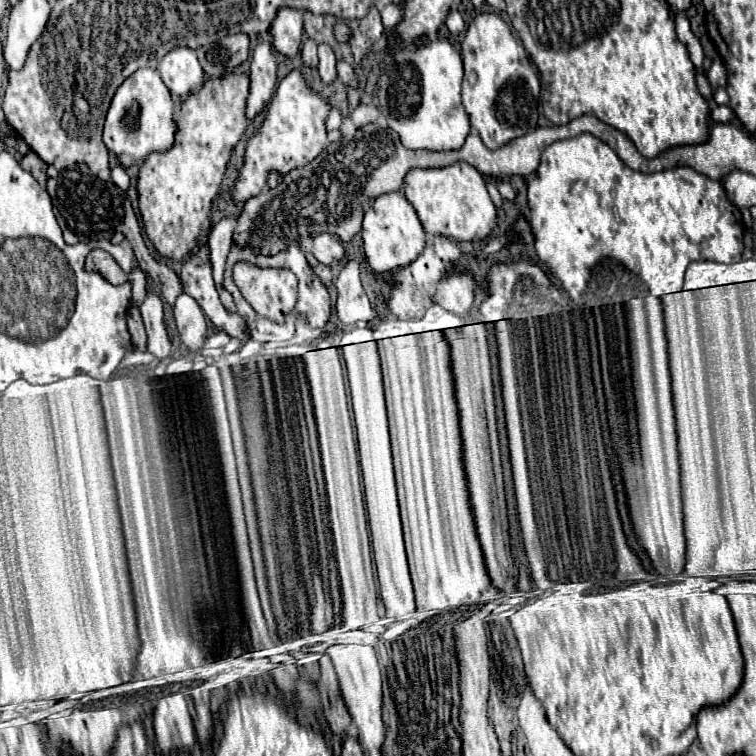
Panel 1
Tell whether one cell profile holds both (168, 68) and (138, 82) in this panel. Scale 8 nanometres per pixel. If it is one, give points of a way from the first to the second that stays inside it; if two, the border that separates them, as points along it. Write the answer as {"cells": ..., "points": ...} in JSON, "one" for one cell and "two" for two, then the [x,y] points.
{"cells":"two","points":[[156,68],[163,83],[165,83],[165,87],[169,89],[175,100]]}

